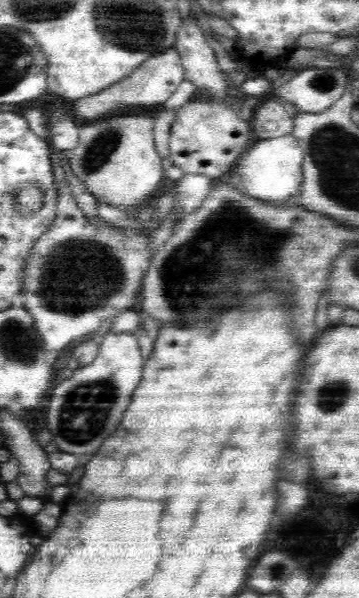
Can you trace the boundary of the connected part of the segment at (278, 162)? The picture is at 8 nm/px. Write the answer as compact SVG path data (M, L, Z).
M289 133L288 135L270 139L256 140L252 146L238 159L233 168L240 176L240 181L245 186L245 195L251 198L265 200L288 201L300 192L302 183L302 162L304 152L300 141Z

